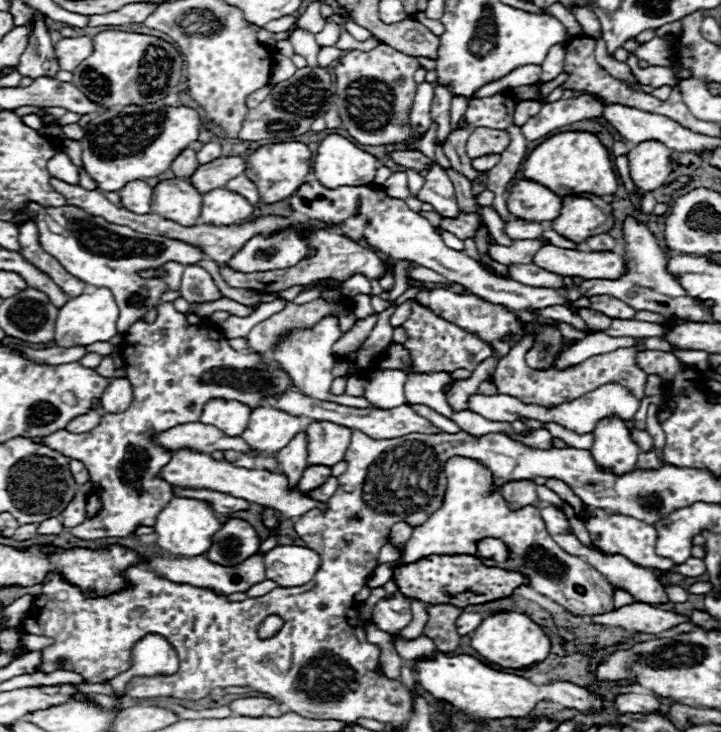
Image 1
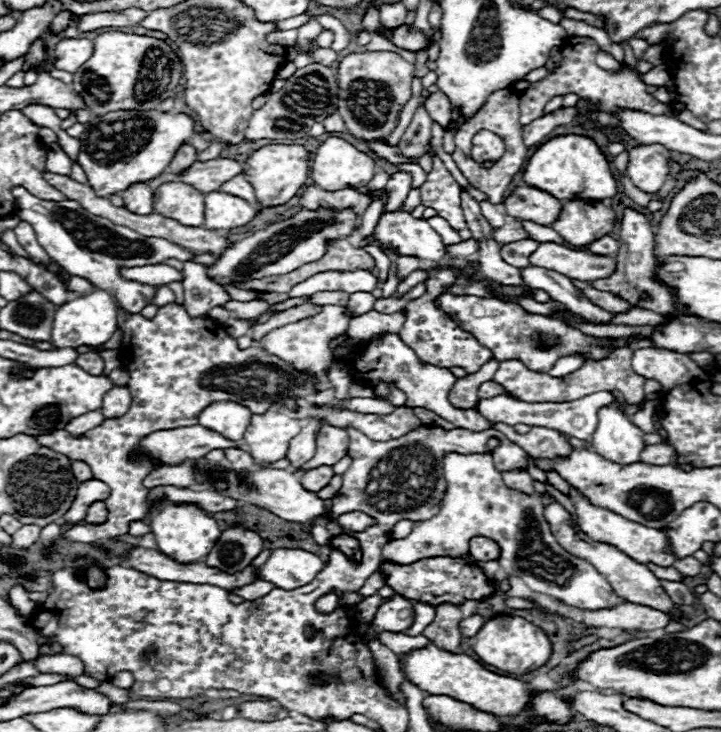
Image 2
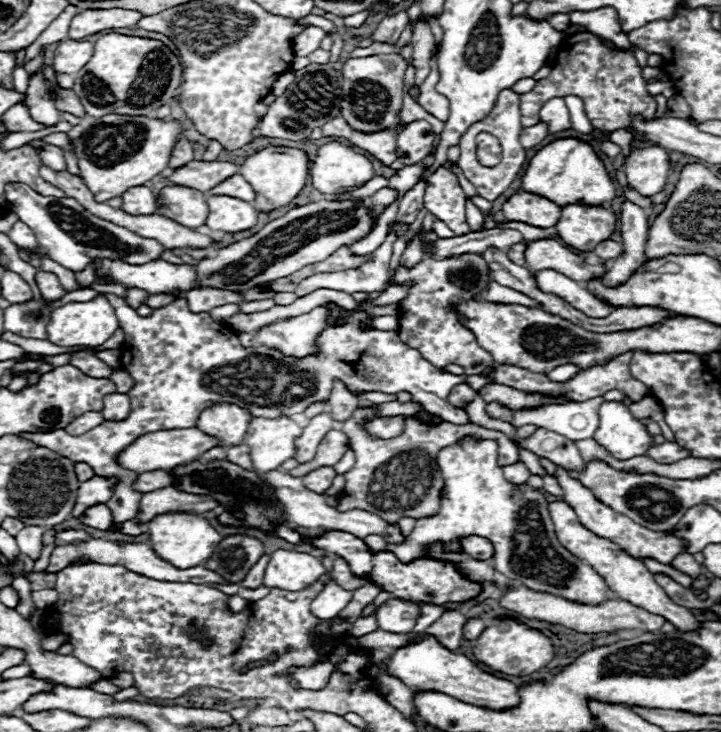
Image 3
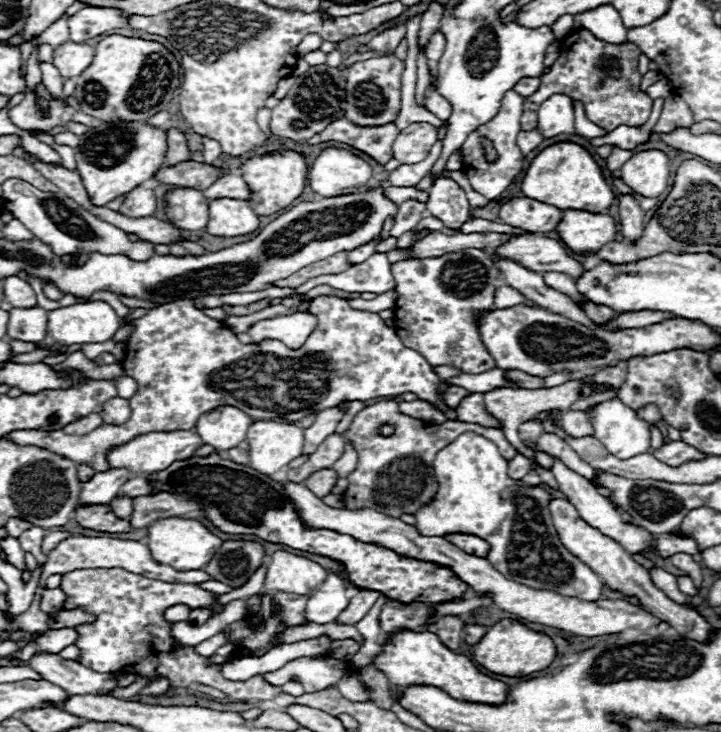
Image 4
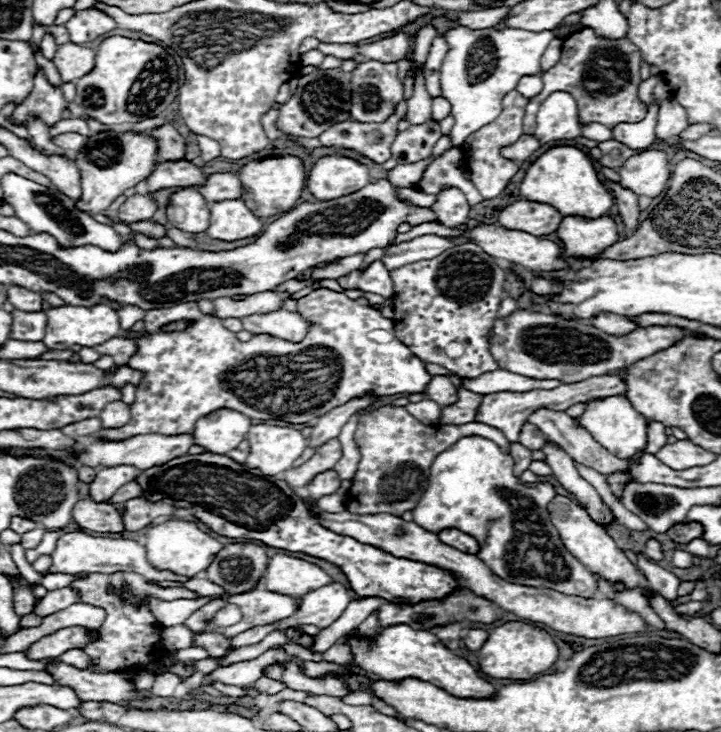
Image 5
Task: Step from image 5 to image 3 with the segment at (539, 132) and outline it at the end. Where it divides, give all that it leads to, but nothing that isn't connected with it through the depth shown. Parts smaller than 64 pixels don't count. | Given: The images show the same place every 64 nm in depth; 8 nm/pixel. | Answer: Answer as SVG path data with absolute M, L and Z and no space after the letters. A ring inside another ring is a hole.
M564 98L548 100L540 110L540 121L548 124L550 134L568 130L570 128L570 112L564 104Z

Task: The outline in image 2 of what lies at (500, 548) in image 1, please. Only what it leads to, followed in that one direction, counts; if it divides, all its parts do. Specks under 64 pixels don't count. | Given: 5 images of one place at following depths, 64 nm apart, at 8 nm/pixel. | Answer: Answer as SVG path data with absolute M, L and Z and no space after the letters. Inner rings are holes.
M472 538L470 540L470 556L476 562L486 562L486 560L498 560L500 558L500 546L492 542L490 538Z

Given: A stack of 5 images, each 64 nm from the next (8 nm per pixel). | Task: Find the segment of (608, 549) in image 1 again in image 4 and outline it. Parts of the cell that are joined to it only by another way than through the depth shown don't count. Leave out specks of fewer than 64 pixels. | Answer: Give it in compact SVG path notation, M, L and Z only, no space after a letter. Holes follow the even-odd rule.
M554 460L552 474L554 474L560 490L566 494L568 502L572 502L576 506L576 510L584 518L584 522L588 522L590 526L596 526L596 530L600 530L602 534L608 534L608 538L620 542L624 546L624 550L628 550L628 554L640 554L642 550L652 550L654 554L658 554L662 558L670 558L672 554L678 554L678 552L698 554L696 542L692 538L680 538L676 534L652 534L652 532L644 530L642 526L636 526L632 522L624 522L622 516L620 516L620 512L616 512L614 506L604 496L600 496L598 490L586 478L582 478L574 470L566 468L560 460Z

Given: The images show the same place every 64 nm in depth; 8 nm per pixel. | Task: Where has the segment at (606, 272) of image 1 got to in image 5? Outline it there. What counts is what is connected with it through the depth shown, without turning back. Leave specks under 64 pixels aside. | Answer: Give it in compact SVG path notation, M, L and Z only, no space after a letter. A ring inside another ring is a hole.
M490 224L478 226L478 228L470 230L470 232L466 232L464 236L472 238L480 248L484 248L494 258L504 258L506 262L518 264L518 266L528 268L528 270L550 272L550 270L564 270L564 268L568 268L568 262L562 258L562 248L556 242L546 240L546 238L536 238L536 236L520 232L520 230L506 230L506 228L490 226Z

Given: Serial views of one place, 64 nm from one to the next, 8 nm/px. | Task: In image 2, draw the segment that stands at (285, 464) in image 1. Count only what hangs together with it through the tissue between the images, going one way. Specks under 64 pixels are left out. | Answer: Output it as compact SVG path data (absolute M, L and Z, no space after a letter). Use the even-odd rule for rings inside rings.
M310 420L310 424L304 426L302 432L296 438L292 438L292 446L288 448L286 458L290 460L290 466L296 472L300 470L300 466L304 462L308 462L314 456L314 452L316 452L316 432L322 424L324 422L320 422L320 420Z

